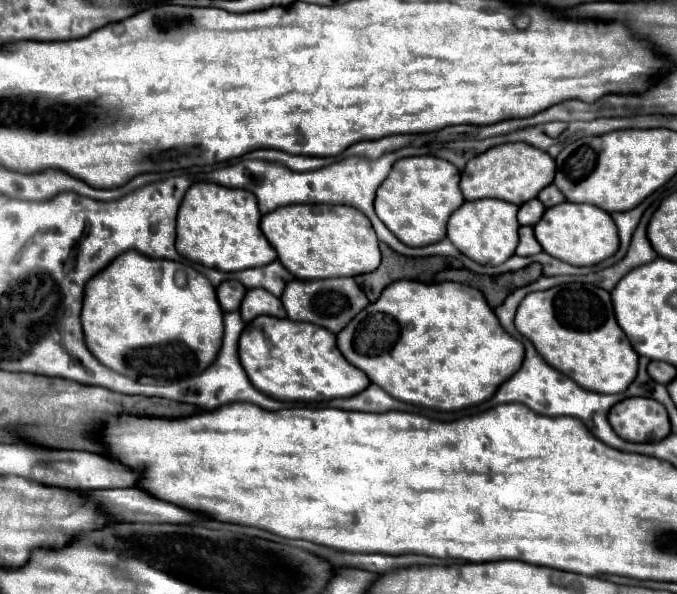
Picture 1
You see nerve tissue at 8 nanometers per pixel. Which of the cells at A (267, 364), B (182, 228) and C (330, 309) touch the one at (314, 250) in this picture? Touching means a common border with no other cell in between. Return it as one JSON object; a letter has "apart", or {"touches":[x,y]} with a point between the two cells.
{"A":"apart","B":{"touches":[266,237]},"C":{"touches":[313,279]}}

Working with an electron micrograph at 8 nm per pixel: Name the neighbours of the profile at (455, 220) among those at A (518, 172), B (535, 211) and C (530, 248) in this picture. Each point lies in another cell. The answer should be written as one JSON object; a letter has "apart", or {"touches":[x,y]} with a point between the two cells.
{"A":{"touches":[494,197]},"B":{"touches":[516,217]},"C":{"touches":[518,239]}}

